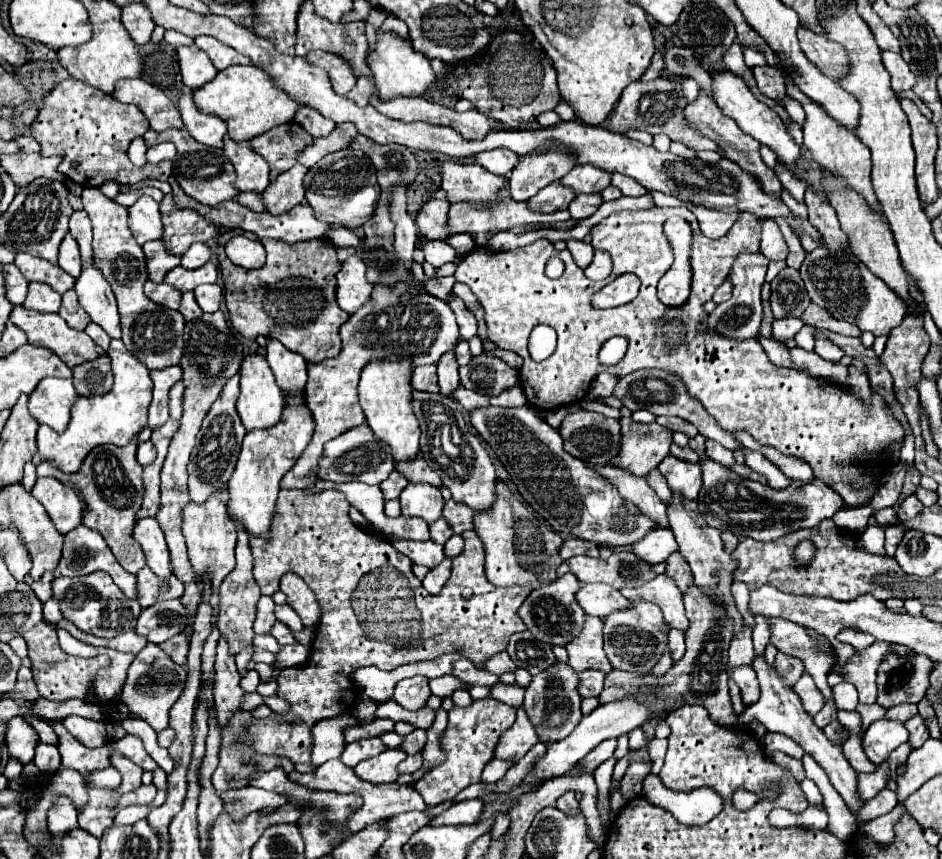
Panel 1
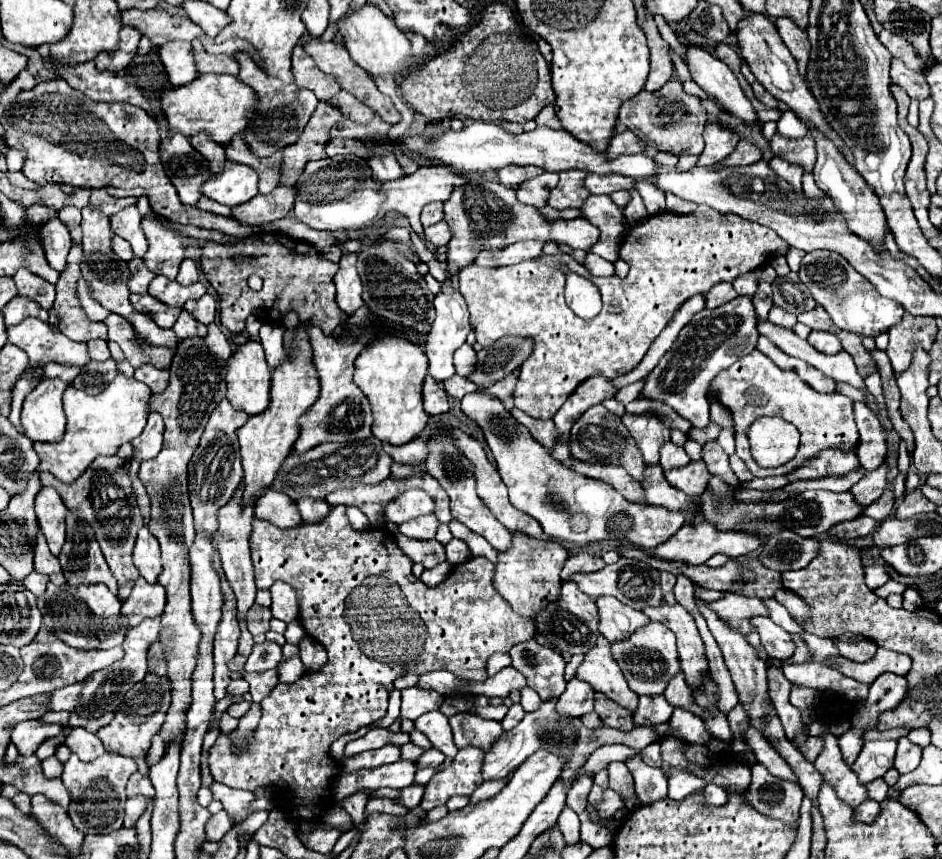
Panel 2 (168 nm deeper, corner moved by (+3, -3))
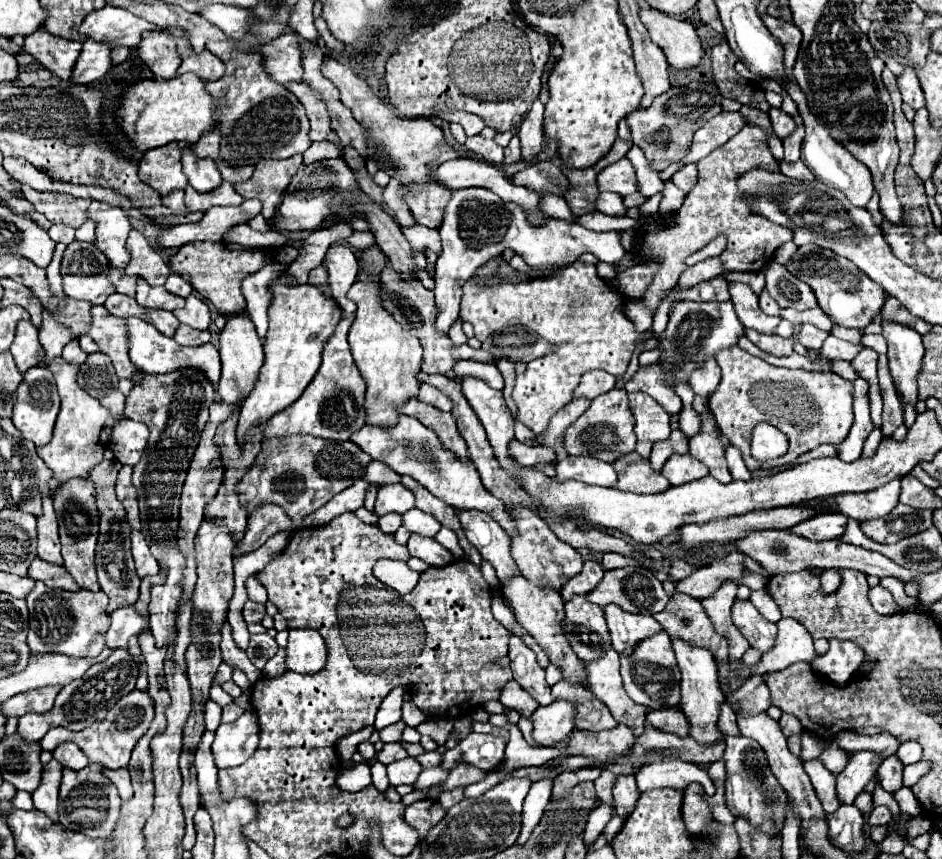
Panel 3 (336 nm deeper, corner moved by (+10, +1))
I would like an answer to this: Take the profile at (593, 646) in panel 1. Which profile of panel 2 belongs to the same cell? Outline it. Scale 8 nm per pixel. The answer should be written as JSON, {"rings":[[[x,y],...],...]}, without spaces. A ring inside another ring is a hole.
{"rings":[[[599,636],[595,648],[585,654],[585,660],[577,668],[577,678],[589,682],[597,692],[603,692],[617,704],[635,712],[637,696],[629,690],[617,662],[609,652],[609,642],[603,640],[603,636]]]}

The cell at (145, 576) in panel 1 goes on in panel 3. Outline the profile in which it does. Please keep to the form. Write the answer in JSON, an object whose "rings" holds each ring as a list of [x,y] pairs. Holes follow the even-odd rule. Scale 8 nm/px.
{"rings":[[[134,606],[128,608],[118,608],[110,614],[110,630],[106,634],[106,646],[116,650],[116,648],[126,648],[130,636],[138,636],[146,630],[148,620],[138,616]]]}

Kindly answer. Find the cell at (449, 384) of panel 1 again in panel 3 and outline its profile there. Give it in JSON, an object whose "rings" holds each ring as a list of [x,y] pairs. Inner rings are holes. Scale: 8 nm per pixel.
{"rings":[[[462,188],[452,194],[452,200],[444,210],[444,224],[440,228],[440,236],[444,250],[436,262],[434,296],[440,308],[436,328],[442,332],[448,332],[458,318],[462,286],[466,284],[466,280],[474,274],[476,268],[486,264],[490,258],[500,256],[508,248],[522,256],[528,266],[540,270],[538,276],[550,276],[554,270],[574,264],[578,256],[586,252],[608,264],[618,262],[626,254],[620,246],[618,232],[600,234],[586,230],[580,224],[570,224],[558,218],[548,218],[544,226],[532,226],[526,218],[526,212],[518,204],[504,202],[486,188]]]}

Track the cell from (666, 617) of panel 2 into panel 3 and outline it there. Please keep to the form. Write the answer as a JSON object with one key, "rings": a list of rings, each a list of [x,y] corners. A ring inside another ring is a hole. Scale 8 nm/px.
{"rings":[[[672,638],[678,668],[682,672],[682,702],[680,708],[688,716],[690,722],[690,736],[698,744],[714,744],[714,742],[724,742],[724,734],[718,728],[718,716],[720,716],[720,704],[726,700],[724,694],[720,692],[718,684],[718,670],[712,654],[706,648],[696,648],[684,640]]]}

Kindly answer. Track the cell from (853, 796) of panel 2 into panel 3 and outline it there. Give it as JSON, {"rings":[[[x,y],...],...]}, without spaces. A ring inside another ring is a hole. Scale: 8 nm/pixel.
{"rings":[[[820,760],[804,762],[804,770],[812,780],[816,796],[820,796],[824,812],[826,814],[836,812],[836,808],[840,806],[840,800],[836,798],[836,776],[832,772],[828,772]]]}

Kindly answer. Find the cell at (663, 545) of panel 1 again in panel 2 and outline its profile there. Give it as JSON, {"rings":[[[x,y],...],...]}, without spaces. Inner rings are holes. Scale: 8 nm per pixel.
{"rings":[[[697,520],[695,524],[683,526],[679,532],[675,532],[675,536],[671,536],[671,540],[659,544],[659,548],[651,550],[651,556],[659,556],[661,560],[677,560],[681,564],[705,564],[717,552],[723,552],[731,558],[747,556],[755,552],[761,546],[761,542],[763,540],[759,536],[747,536],[743,532],[719,532],[709,522]]]}

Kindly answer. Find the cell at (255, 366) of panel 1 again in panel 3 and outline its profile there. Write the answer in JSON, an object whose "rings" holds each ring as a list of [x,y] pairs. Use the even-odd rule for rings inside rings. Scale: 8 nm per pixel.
{"rings":[[[230,316],[226,326],[220,330],[220,358],[222,358],[222,378],[218,384],[218,394],[226,404],[242,402],[254,388],[260,364],[264,360],[262,340],[256,334],[256,328],[248,316]]]}

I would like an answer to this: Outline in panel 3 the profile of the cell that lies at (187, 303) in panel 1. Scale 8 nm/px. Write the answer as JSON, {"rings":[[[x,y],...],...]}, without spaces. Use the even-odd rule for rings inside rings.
{"rings":[[[182,324],[178,328],[174,340],[180,340],[180,344],[184,344],[184,346],[202,346],[202,344],[210,342],[210,332],[208,330],[200,332],[200,330],[194,330],[194,328],[188,328]]]}

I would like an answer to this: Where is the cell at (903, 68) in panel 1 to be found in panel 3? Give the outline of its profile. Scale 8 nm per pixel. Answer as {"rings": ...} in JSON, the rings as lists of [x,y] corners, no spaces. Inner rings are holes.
{"rings":[[[904,68],[904,74],[898,78],[898,88],[902,94],[902,100],[912,108],[920,110],[924,108],[924,92],[920,88],[920,82],[916,78],[914,68]]]}

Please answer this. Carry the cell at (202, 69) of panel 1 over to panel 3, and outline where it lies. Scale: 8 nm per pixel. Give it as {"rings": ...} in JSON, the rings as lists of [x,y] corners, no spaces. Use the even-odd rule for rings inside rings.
{"rings":[[[158,30],[144,32],[144,40],[138,44],[138,56],[156,78],[174,78],[180,66],[176,40]]]}

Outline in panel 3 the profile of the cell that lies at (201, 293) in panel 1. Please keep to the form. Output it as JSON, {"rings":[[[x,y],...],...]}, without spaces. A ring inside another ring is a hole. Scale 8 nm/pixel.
{"rings":[[[190,294],[186,298],[186,306],[174,312],[180,324],[186,324],[196,330],[208,330],[210,326],[210,310],[204,300],[200,300],[196,294]]]}

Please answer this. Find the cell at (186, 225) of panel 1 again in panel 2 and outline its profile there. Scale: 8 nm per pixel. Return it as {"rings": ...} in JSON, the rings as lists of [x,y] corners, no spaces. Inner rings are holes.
{"rings":[[[153,210],[143,218],[141,226],[149,242],[149,250],[143,256],[147,268],[151,268],[155,274],[175,278],[179,264],[185,258],[189,238],[173,230],[169,222],[157,216]]]}

